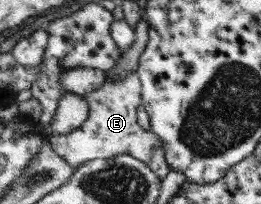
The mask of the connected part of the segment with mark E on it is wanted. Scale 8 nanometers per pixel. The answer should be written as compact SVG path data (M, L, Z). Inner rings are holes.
M109 70L107 73L105 84L85 97L91 107L88 121L68 135L51 136L50 142L54 151L75 168L96 159L133 155L136 159L149 164L161 178L166 177L171 169L166 159L164 143L138 119L138 108L144 102L143 85L139 74L131 71L124 79L115 79L113 71Z

